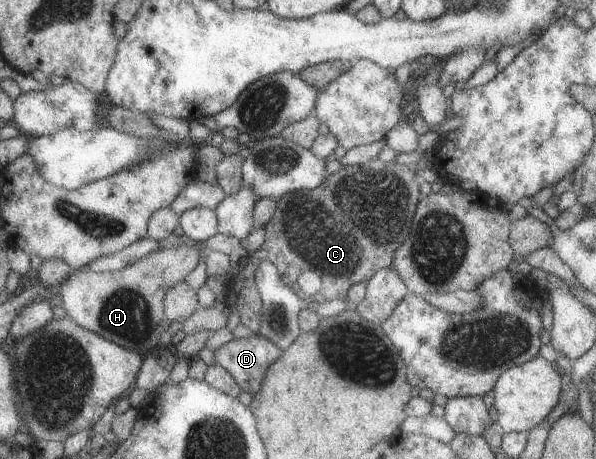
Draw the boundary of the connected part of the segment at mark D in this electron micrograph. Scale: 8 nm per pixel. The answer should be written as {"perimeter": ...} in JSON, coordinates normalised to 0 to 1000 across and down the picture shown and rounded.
{"perimeter":[[[440,732],[394,736],[357,767],[359,786],[393,824],[404,852],[424,863],[440,843],[440,828],[453,793],[471,765]]]}

